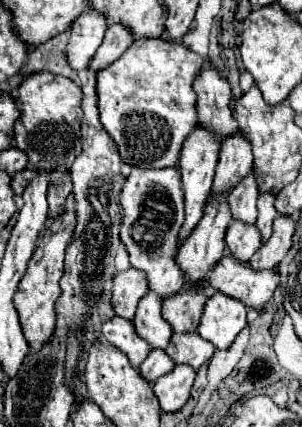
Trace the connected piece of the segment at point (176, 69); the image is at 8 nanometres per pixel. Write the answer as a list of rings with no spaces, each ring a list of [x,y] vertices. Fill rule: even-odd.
[[[139,38],[127,52],[97,76],[97,98],[103,128],[119,146],[121,158],[137,168],[165,168],[179,160],[181,144],[197,126],[193,80],[203,58],[181,42]]]

